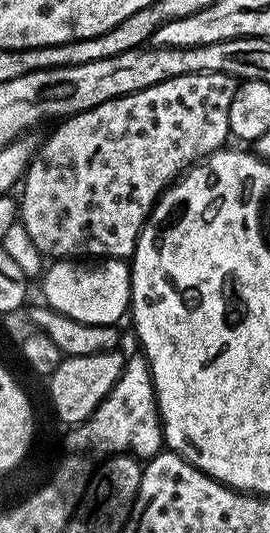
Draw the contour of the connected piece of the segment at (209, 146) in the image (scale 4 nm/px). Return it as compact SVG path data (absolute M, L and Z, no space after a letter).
M190 72L177 78L169 78L165 82L157 82L157 86L149 86L145 90L137 90L133 94L125 94L121 98L113 98L109 102L101 102L101 106L93 106L93 110L85 110L81 114L66 117L62 122L56 123L52 127L56 128L52 130L51 137L40 143L38 152L32 157L21 180L23 196L18 197L19 219L25 226L25 234L29 234L29 238L33 238L33 246L37 246L37 250L43 257L54 258L56 261L72 258L130 258L134 256L135 244L139 240L143 223L147 221L151 209L159 201L160 196L188 168L198 164L201 160L206 160L228 143L231 136L229 106L233 106L233 94L236 87L236 77L224 72Z

